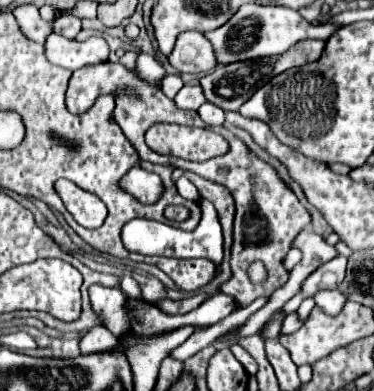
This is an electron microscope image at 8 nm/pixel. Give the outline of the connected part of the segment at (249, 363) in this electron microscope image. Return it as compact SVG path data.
M231 345L230 350L236 357L236 359L242 364L248 375L256 375L258 371L258 365L255 359L242 347L239 345Z

